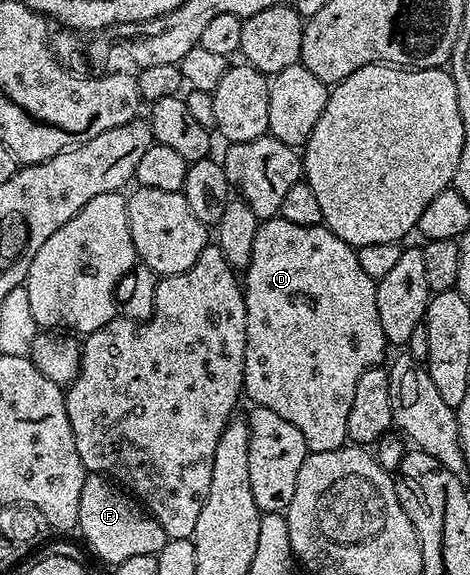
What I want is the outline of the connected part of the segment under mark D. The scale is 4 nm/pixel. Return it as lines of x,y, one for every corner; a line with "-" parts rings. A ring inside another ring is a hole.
279,215
261,220
254,235
254,251
252,262
242,273
242,288
246,303
246,355
244,356
244,393
252,400
253,406
261,405
277,415
282,415
286,423
294,423
298,431
302,431
302,439
306,439
309,453
318,451
334,451
344,448
348,441
346,422
350,420
350,407
354,403
354,387
358,387
358,379
368,369
375,369
381,364
386,350
382,323
378,319
378,303
376,302
376,282
362,271
358,264
358,255
353,246
348,245
338,235
334,235
323,224
302,225
290,223
290,219

